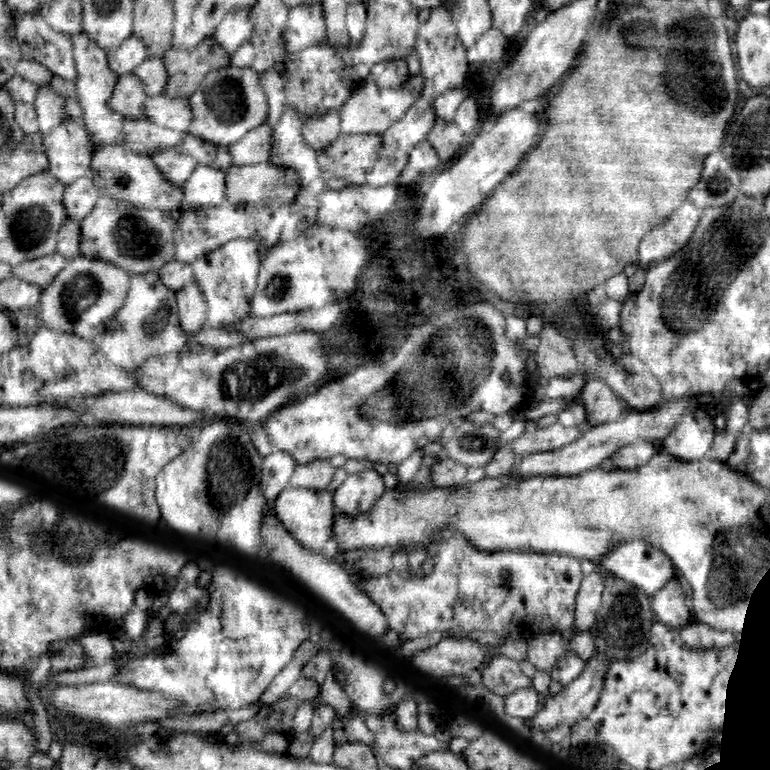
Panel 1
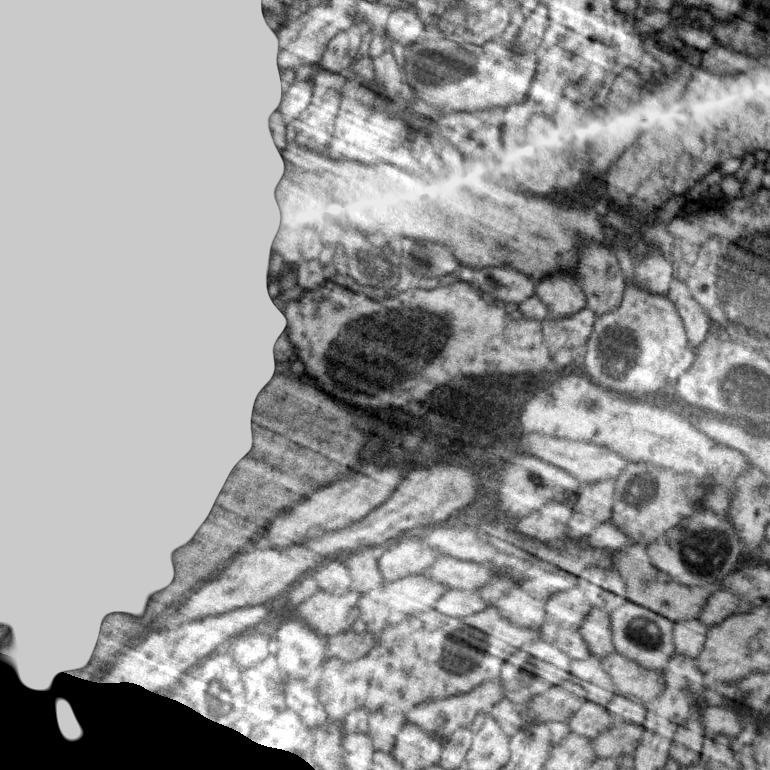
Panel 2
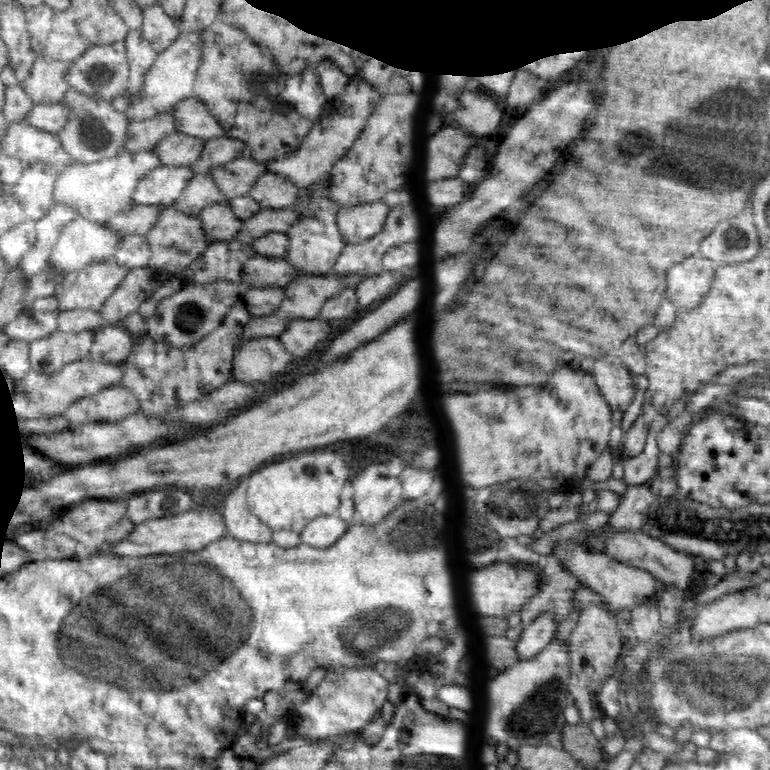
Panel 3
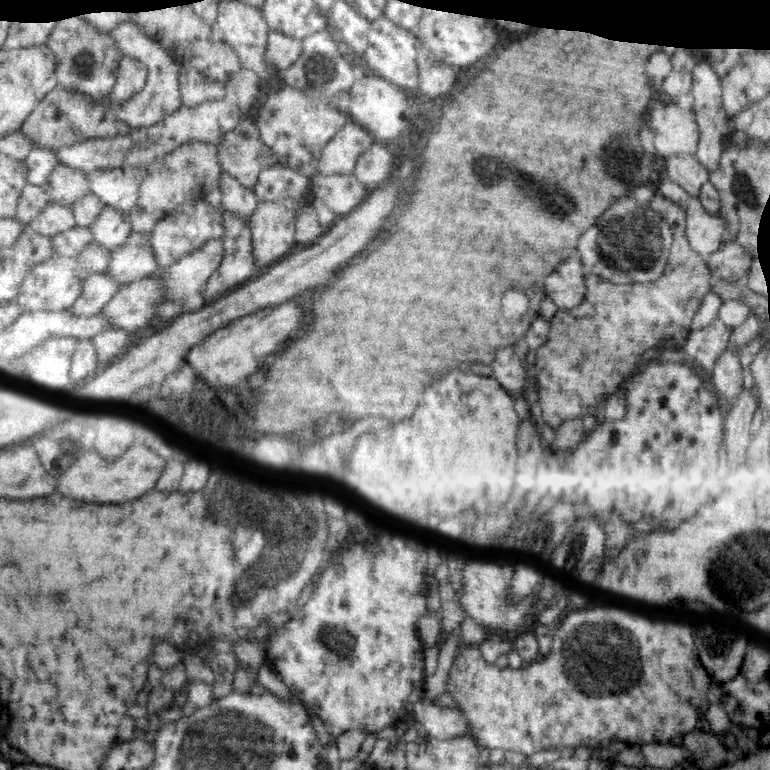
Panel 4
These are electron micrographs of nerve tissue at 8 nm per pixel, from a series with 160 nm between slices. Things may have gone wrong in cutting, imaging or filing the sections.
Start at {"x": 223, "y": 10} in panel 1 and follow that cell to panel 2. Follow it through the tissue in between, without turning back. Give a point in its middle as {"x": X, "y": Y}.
{"x": 529, "y": 748}

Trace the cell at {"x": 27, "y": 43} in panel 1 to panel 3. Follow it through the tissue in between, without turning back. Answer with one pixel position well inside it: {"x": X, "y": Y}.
{"x": 103, "y": 73}

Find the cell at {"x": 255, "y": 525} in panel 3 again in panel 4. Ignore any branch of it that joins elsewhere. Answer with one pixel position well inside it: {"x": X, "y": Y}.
{"x": 115, "y": 431}

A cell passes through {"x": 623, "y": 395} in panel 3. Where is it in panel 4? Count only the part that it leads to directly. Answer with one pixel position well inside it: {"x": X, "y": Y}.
{"x": 508, "y": 370}

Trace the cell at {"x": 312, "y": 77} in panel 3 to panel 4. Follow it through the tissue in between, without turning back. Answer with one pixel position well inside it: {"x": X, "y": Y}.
{"x": 160, "y": 97}

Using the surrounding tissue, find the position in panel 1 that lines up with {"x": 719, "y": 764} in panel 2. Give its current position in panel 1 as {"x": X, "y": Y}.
{"x": 0, "y": 86}

